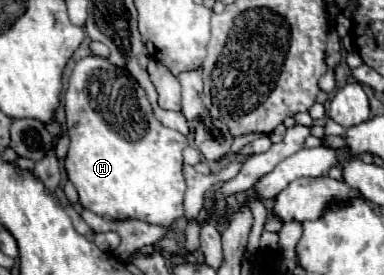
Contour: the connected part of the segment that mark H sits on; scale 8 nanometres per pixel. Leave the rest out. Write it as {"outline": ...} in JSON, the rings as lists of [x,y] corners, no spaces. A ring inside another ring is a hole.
{"outline":[[[81,58],[69,78],[69,88],[65,94],[65,114],[67,134],[71,138],[65,158],[65,170],[79,192],[79,204],[83,208],[99,214],[109,222],[135,218],[157,226],[171,226],[183,216],[183,196],[187,188],[181,152],[187,146],[187,138],[177,130],[165,128],[153,116],[143,88],[137,88],[135,78],[131,78],[127,70],[113,66],[107,58]]]}

